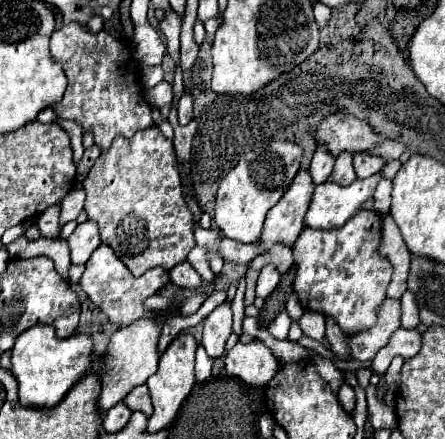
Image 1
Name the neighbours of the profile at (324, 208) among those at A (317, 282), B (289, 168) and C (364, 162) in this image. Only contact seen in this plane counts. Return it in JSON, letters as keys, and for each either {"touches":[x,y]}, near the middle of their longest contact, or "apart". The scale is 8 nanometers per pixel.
{"A":{"touches":[332,228]},"B":"apart","C":{"touches":[368,176]}}

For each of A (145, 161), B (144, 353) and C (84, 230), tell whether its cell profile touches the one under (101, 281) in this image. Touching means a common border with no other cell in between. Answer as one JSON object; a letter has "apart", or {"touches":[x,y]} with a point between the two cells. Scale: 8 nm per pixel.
{"A":{"touches":[127,266]},"B":{"touches":[139,319]},"C":{"touches":[93,252]}}

